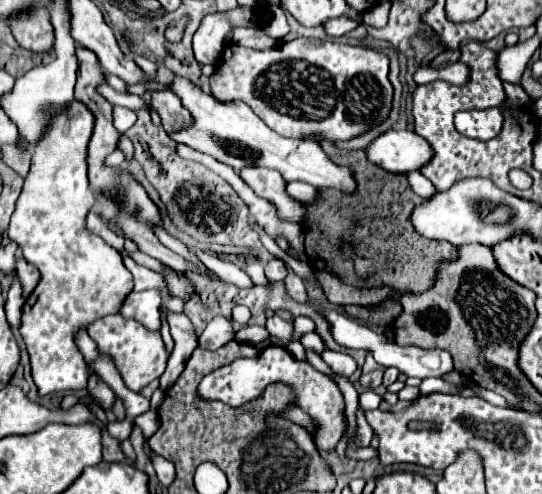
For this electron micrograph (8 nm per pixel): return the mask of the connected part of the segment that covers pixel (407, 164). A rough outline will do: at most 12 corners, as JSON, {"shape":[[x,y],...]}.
{"shape":[[389,129],[365,149],[385,171],[417,171],[433,155],[415,131]]}

